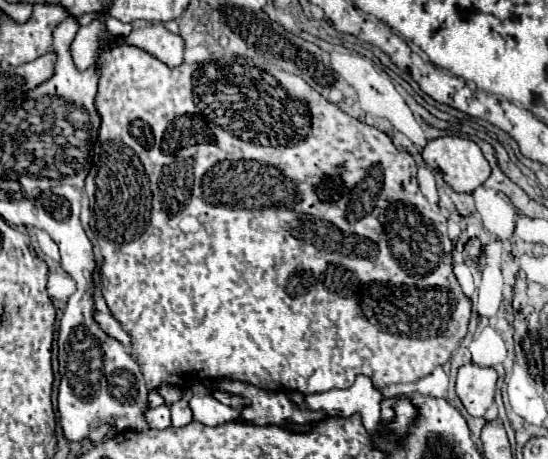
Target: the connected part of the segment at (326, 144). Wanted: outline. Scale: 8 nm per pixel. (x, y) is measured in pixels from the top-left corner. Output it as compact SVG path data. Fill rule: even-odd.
M122 41L106 43L106 47L98 55L98 63L100 63L100 89L98 89L96 105L98 105L98 113L102 113L102 125L100 125L100 135L98 135L98 147L94 153L94 173L96 173L94 239L98 241L98 247L100 247L102 257L104 257L102 269L100 269L100 285L102 285L102 295L108 303L112 317L124 327L124 331L132 339L130 355L140 365L148 389L158 389L160 385L174 385L174 387L182 389L182 387L190 387L194 383L208 381L208 379L232 379L232 381L242 381L242 383L254 385L254 387L264 389L264 391L288 391L288 393L298 391L298 393L310 395L310 393L322 393L328 389L348 389L354 383L356 375L370 377L372 385L376 389L382 389L386 385L414 383L414 381L430 375L438 365L444 365L450 359L452 351L456 349L456 345L460 345L462 337L466 335L472 303L462 293L458 279L452 271L452 255L450 255L452 253L452 241L448 239L448 233L446 233L446 217L442 217L438 205L428 203L428 199L422 195L418 181L416 181L416 163L408 151L398 149L386 133L350 117L340 107L326 101L304 79L290 75L290 73L268 69L262 65L238 63L232 59L220 59L220 61L212 61L212 63L204 63L204 65L182 63L180 67L170 69L168 65L158 61L156 57L150 57L146 51L124 45Z

